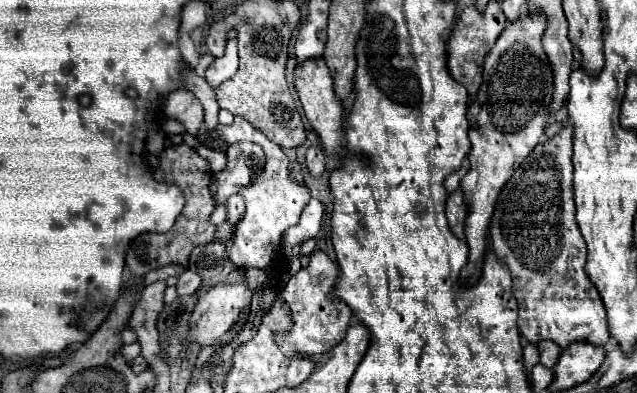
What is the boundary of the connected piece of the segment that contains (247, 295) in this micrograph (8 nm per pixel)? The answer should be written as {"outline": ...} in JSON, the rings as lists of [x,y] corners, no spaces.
{"outline":[[[242,274],[240,282],[236,282],[236,284],[218,284],[214,290],[210,290],[208,294],[204,294],[198,300],[198,304],[196,304],[196,308],[194,308],[192,316],[190,316],[188,340],[194,342],[194,344],[198,344],[200,348],[212,346],[218,338],[222,338],[232,328],[232,324],[238,320],[238,314],[242,312],[242,308],[250,304],[252,294],[254,292],[248,288],[246,274]]]}

